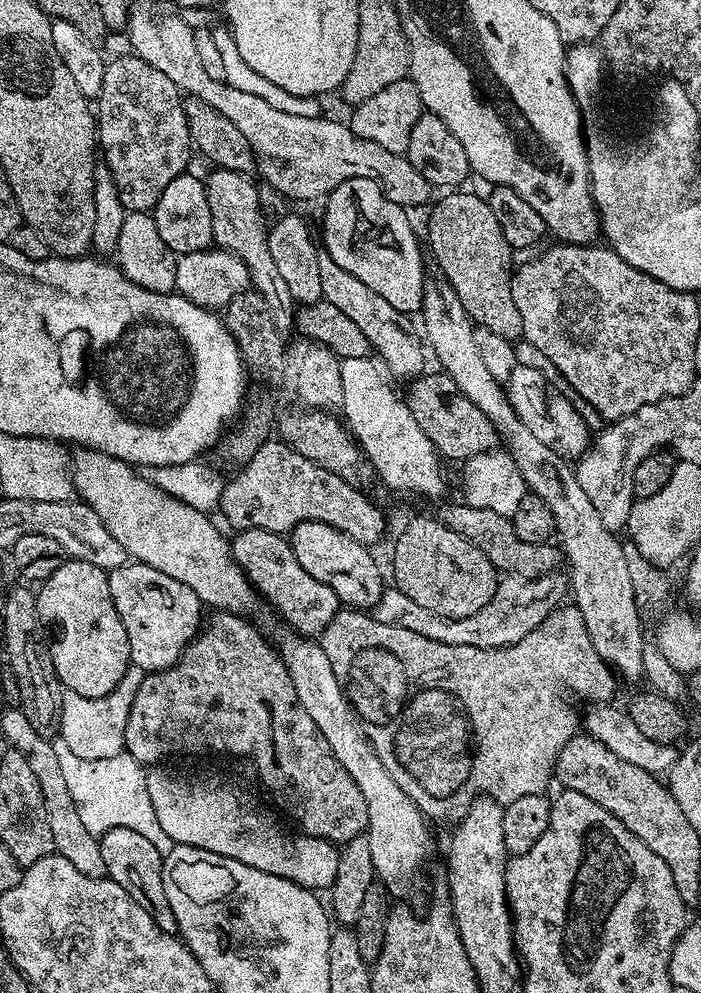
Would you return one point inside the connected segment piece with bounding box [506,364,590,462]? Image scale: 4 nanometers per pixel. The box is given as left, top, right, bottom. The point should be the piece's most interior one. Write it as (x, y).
(553, 420)

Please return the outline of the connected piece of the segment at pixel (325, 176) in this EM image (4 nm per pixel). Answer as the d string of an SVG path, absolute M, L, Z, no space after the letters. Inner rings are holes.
M136 2L128 14L127 32L132 43L131 51L142 58L142 62L150 62L154 70L162 70L162 74L166 74L166 78L170 78L185 97L193 96L214 106L218 114L230 118L230 122L238 126L238 131L245 136L246 142L250 142L257 157L272 163L261 163L258 168L259 175L264 175L270 187L296 200L308 200L311 196L327 197L350 178L370 178L380 184L390 202L402 204L405 209L412 210L415 204L433 199L433 185L414 170L407 155L386 150L386 146L378 146L378 142L370 142L370 138L358 138L347 123L324 120L323 115L286 114L274 110L270 102L262 102L262 98L254 94L234 90L234 86L224 80L210 78L206 66L202 66L202 58L198 58L197 33L192 32L186 21L176 16L156 16L152 20L151 6Z

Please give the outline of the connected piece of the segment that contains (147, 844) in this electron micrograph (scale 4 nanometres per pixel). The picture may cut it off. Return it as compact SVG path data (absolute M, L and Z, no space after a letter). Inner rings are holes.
M111 828L99 837L99 842L102 862L106 862L108 871L107 879L118 882L118 886L122 886L122 890L126 890L126 894L130 894L130 898L134 898L134 902L154 918L162 931L175 933L176 918L174 910L170 910L170 902L166 902L164 889L164 856L158 846L154 846L146 834L138 834L138 830L129 828Z

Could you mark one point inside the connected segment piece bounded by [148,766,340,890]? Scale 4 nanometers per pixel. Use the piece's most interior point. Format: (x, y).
(221, 817)

